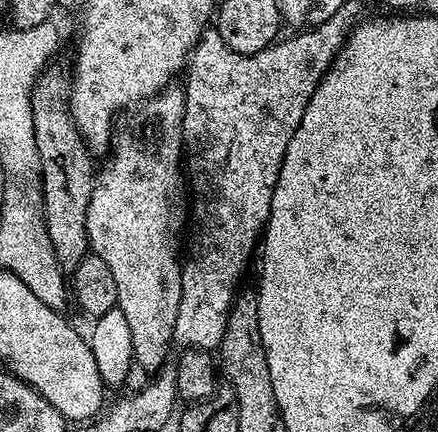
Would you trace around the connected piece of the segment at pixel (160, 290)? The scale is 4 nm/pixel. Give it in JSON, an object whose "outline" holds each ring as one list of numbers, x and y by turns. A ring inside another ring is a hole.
{"outline":[[172,84,160,94,155,95,148,102,141,102,138,106,128,109,116,121,113,131,113,145,109,151,108,160,98,171,95,187,89,200,87,213,87,245,90,253,101,256,109,268,113,280,117,284,117,309,125,316,129,323,129,333,133,336,133,356,138,369,158,372,168,365,167,353,173,350,175,340,175,325,177,324,177,308,181,308,181,235,185,230,185,155,183,152,183,117,185,116,185,100,187,95,184,87]]}

